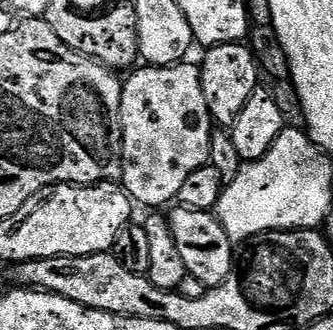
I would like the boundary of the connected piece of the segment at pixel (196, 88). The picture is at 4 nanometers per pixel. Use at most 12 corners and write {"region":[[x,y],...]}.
{"region":[[196,64],[121,87],[119,181],[149,211],[209,164]]}

